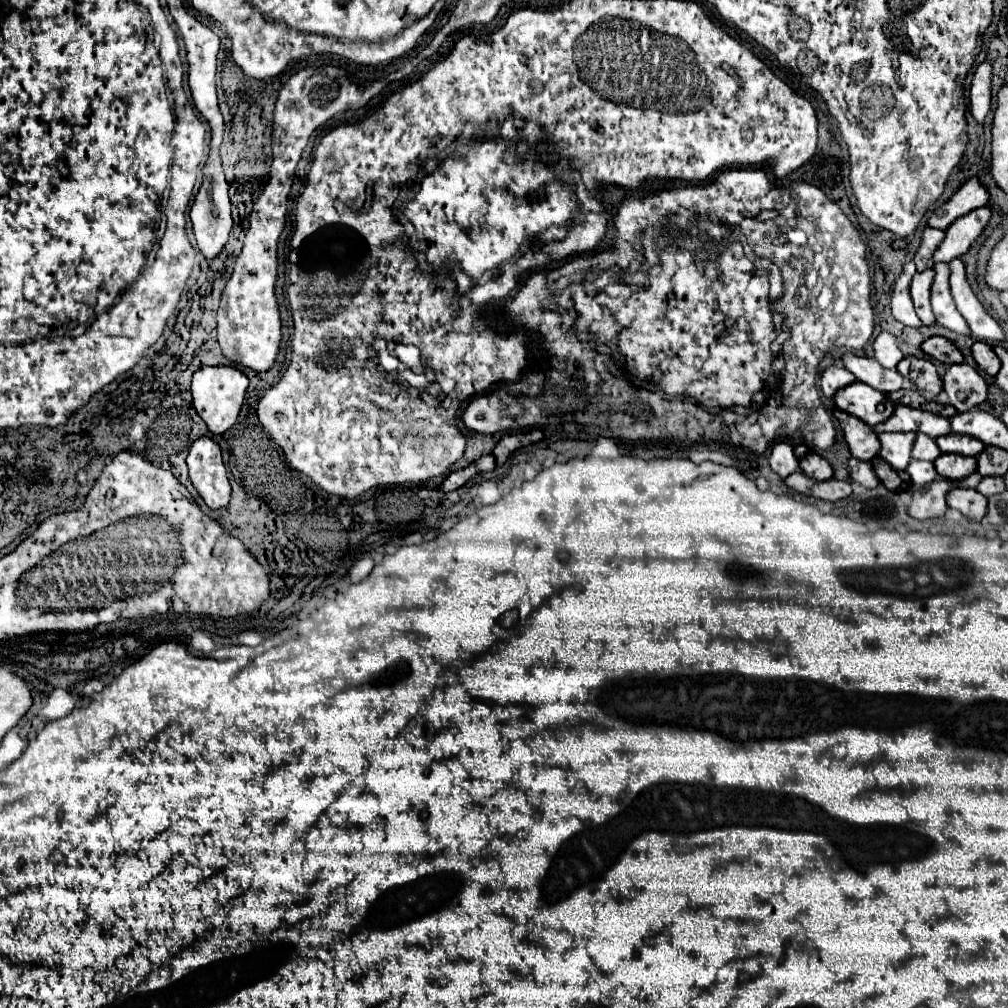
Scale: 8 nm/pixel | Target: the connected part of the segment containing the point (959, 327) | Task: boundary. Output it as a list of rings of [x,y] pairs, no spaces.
[[[936,263],[934,271],[936,271],[936,277],[934,277],[934,285],[932,285],[932,309],[936,315],[936,323],[954,333],[970,335],[970,327],[962,319],[960,311],[956,309],[952,293],[950,293],[950,265]]]

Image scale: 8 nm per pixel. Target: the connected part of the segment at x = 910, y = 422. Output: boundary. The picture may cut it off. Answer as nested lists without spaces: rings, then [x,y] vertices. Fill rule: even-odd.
[[[896,405],[894,417],[890,417],[890,421],[884,421],[882,425],[876,425],[874,429],[878,433],[882,433],[882,431],[914,431],[914,433],[924,433],[932,439],[952,433],[948,417],[934,415],[930,411],[914,409],[908,405]]]

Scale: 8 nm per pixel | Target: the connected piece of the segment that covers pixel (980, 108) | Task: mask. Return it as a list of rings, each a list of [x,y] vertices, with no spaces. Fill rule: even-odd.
[[[984,61],[974,73],[970,87],[970,113],[976,121],[984,121],[992,105],[992,63]]]

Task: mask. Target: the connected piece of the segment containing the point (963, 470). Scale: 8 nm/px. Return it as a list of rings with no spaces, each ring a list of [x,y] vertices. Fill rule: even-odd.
[[[940,455],[936,461],[936,471],[950,481],[960,481],[966,479],[976,471],[976,457],[966,457],[966,455]]]

